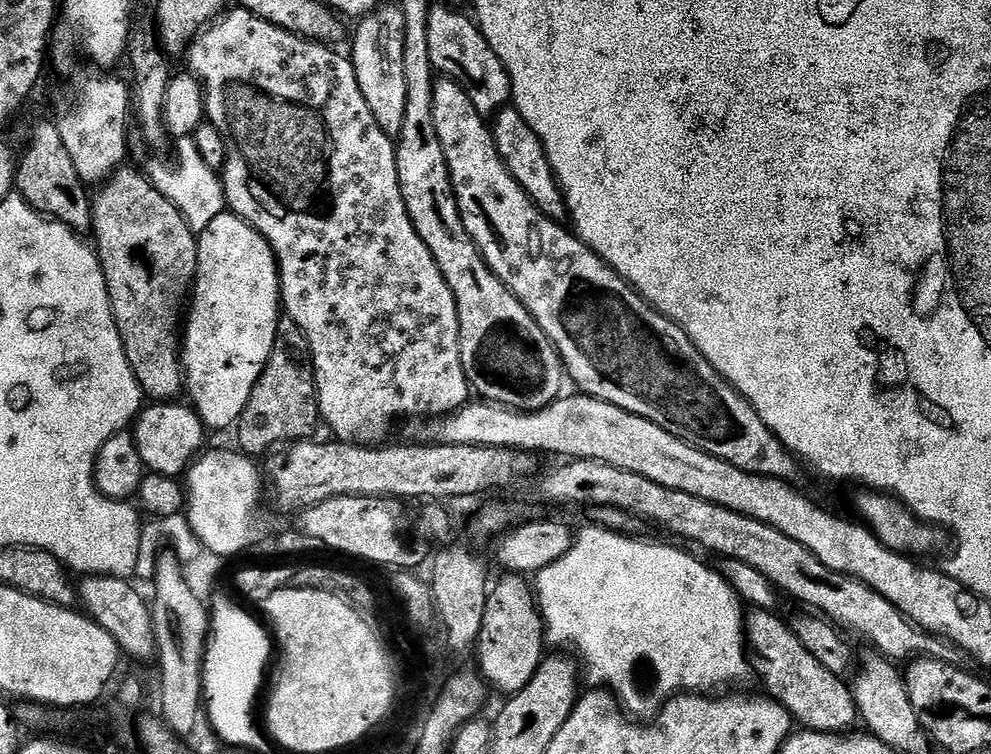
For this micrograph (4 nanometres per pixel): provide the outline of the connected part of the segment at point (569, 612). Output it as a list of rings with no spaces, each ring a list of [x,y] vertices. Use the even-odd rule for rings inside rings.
[[[599,526],[591,527],[582,529],[580,533],[576,532],[566,554],[563,554],[562,558],[558,558],[556,562],[546,566],[534,576],[534,599],[543,620],[547,643],[549,645],[552,643],[556,647],[553,649],[556,650],[562,650],[558,648],[573,648],[580,655],[581,661],[579,660],[579,663],[582,665],[583,675],[585,672],[589,682],[592,683],[589,685],[603,686],[610,690],[625,709],[628,707],[633,712],[633,714],[631,713],[633,717],[648,718],[661,707],[663,701],[677,694],[712,694],[717,690],[727,689],[724,688],[727,684],[736,684],[739,680],[744,680],[750,676],[750,665],[744,639],[746,608],[736,591],[720,576],[715,567],[708,565],[707,568],[698,557],[691,556],[690,553],[683,552],[680,548],[671,548],[668,544],[651,544],[648,540],[636,540],[640,538],[632,534],[612,532],[609,528]],[[643,664],[652,668],[652,680],[656,683],[657,697],[652,692],[640,692],[640,684],[636,681],[636,675],[639,674]]]

